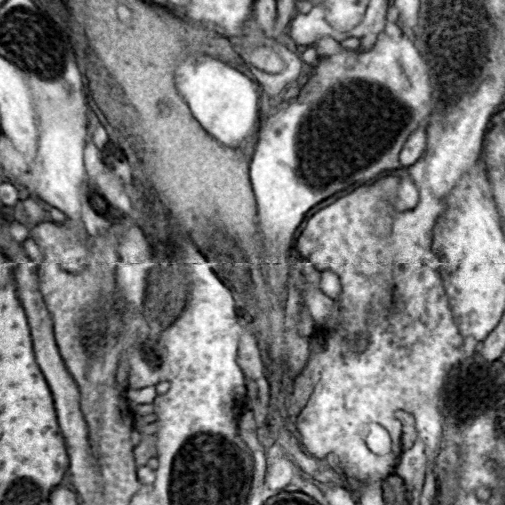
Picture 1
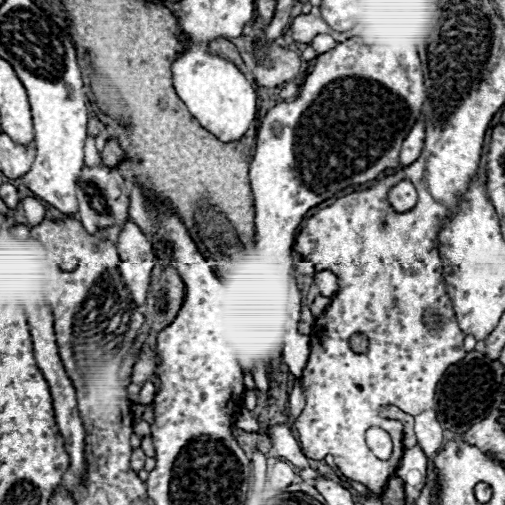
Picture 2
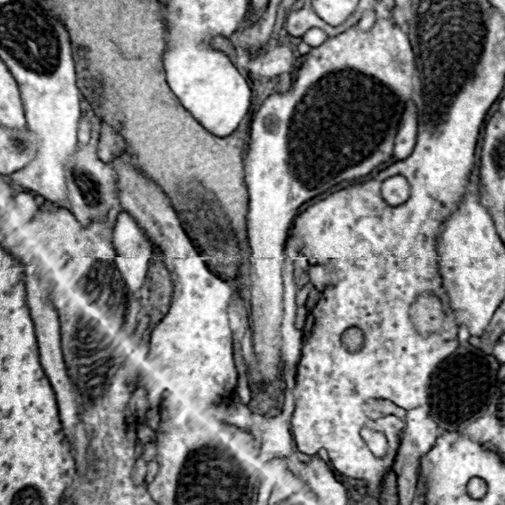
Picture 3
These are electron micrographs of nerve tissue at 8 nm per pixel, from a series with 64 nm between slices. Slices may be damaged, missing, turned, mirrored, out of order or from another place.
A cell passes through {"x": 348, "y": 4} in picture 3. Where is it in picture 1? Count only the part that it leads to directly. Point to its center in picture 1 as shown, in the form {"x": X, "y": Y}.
{"x": 345, "y": 10}

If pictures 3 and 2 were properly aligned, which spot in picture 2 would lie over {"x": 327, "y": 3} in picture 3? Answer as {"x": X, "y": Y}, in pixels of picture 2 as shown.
{"x": 333, "y": 9}

